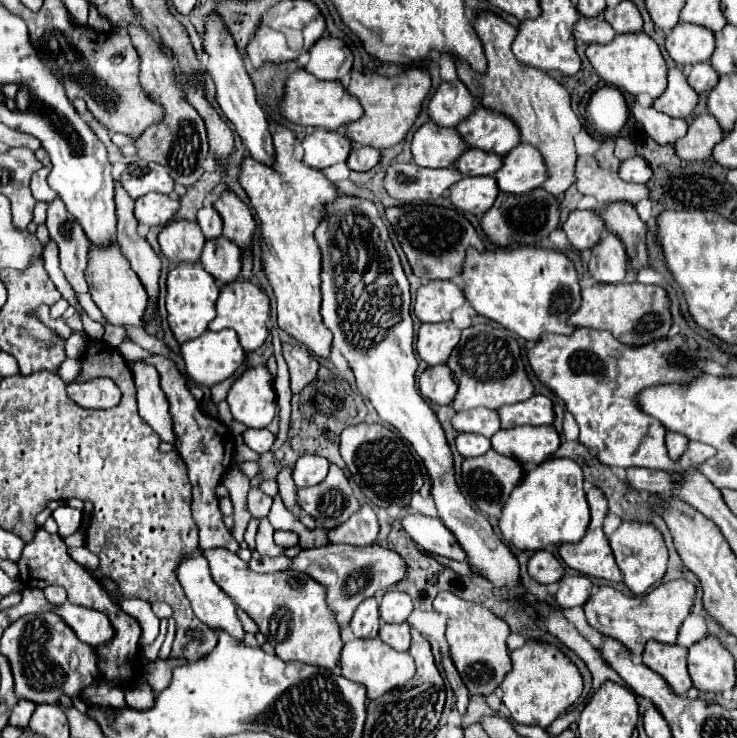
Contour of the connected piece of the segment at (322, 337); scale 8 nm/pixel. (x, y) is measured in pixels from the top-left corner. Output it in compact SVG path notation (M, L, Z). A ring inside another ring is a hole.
M269 117L273 135L275 161L271 165L243 157L239 167L239 185L249 195L261 227L261 261L263 273L277 299L279 327L303 343L313 355L327 357L331 347L331 331L321 319L321 251L313 231L327 215L325 205L337 199L337 185L331 183L319 169L305 165L295 155L297 135L289 127Z

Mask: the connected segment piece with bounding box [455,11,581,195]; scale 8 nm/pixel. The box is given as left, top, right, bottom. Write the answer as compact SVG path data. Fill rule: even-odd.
M481 11L473 19L473 27L487 55L487 71L483 75L481 73L477 75L477 71L469 67L469 63L457 57L455 65L457 65L459 79L469 87L473 95L481 97L483 107L495 109L511 117L517 123L519 133L521 133L521 143L529 143L537 147L545 159L549 179L541 187L553 195L563 195L567 187L575 181L577 153L575 153L573 137L581 131L581 123L575 111L571 109L571 97L567 89L561 83L557 83L553 77L549 77L547 73L527 67L513 57L511 43L517 37L517 27L513 27L499 15L491 11Z

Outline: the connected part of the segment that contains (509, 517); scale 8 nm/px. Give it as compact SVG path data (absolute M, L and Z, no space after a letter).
M547 459L545 463L525 471L525 479L513 489L513 495L509 497L509 503L505 503L505 511L501 511L499 517L499 529L503 539L513 545L515 549L529 549L539 551L545 549L549 543L561 545L561 543L579 543L589 527L589 505L583 491L583 473L581 467L573 459Z

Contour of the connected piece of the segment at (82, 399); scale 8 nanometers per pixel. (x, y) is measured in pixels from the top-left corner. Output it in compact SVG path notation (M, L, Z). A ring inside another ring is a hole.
M107 377L91 379L85 383L69 383L67 395L81 407L113 407L121 398L121 391L115 383Z

